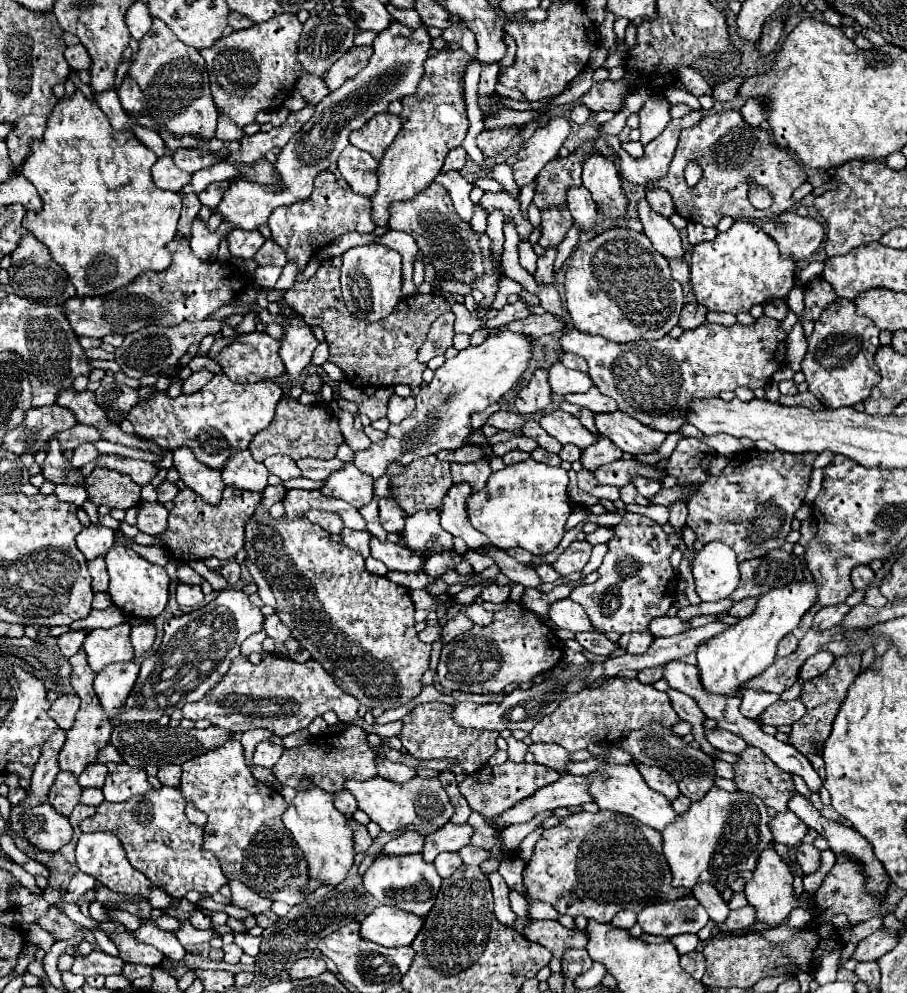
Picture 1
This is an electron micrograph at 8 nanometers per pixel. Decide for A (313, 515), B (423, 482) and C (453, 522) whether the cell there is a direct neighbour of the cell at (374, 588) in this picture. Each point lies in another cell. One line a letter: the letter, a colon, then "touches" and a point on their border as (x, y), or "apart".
A: touches (317, 524)
B: apart
C: apart

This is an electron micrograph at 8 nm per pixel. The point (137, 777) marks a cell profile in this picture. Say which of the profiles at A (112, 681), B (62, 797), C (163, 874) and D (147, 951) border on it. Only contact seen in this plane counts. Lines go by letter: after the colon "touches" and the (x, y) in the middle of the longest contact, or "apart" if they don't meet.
A: apart
B: apart
C: touches (140, 794)
D: apart

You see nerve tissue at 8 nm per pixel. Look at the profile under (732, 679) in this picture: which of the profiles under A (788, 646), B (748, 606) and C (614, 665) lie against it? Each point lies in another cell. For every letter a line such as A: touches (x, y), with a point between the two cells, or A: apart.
A: touches (779, 643)
B: touches (751, 611)
C: touches (711, 638)

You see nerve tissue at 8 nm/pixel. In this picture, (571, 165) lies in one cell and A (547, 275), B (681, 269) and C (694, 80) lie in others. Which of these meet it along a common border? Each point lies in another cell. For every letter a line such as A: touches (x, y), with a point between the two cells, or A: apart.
A: apart
B: apart
C: apart

